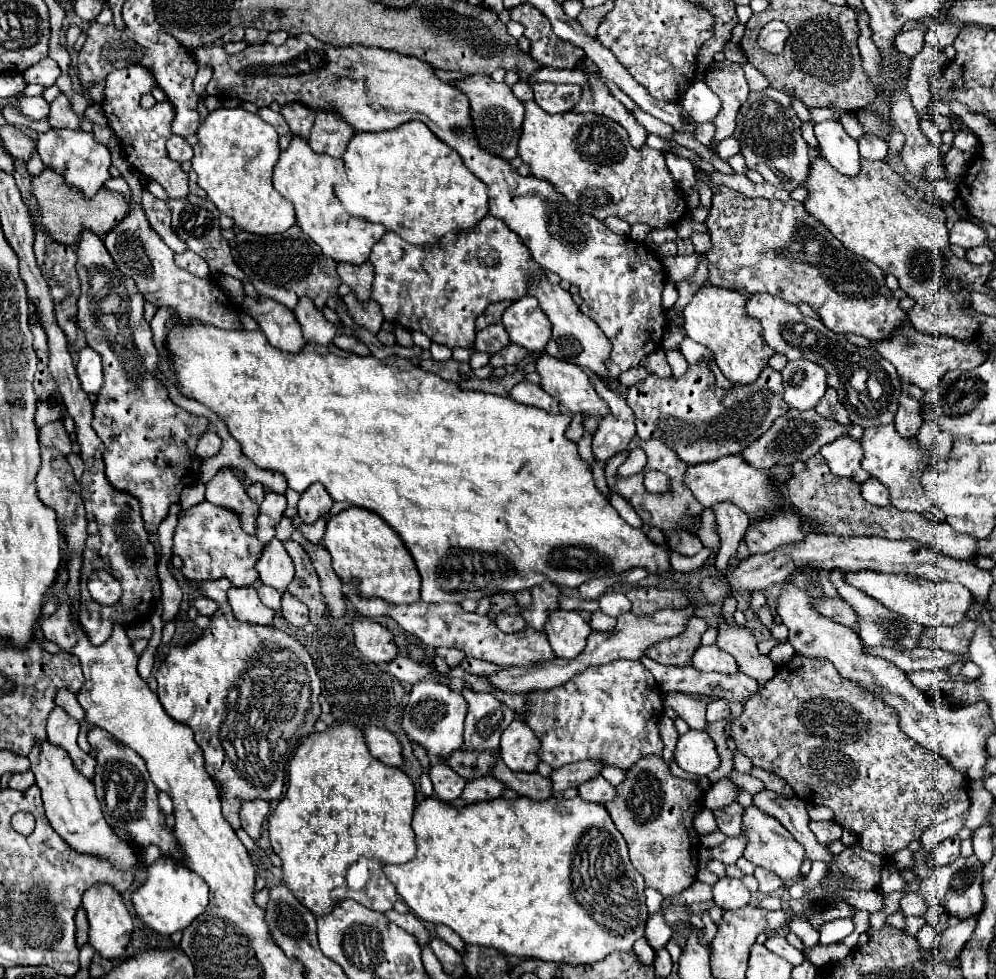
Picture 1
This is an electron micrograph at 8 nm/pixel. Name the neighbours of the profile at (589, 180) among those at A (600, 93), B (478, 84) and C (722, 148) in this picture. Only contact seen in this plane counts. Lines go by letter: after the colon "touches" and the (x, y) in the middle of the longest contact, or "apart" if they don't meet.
A: touches (615, 122)
B: touches (521, 128)
C: apart

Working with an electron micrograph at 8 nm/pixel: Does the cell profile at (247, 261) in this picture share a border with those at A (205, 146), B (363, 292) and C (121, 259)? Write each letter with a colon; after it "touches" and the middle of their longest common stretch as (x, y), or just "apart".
A: touches (267, 235)
B: touches (338, 274)
C: apart

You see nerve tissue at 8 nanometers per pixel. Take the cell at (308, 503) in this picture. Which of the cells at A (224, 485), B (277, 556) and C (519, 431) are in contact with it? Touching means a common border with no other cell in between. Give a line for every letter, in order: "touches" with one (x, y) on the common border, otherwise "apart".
A: apart
B: apart
C: touches (324, 487)

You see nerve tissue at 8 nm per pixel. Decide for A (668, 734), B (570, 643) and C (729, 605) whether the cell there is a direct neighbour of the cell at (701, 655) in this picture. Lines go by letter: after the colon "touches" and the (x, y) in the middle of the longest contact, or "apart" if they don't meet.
A: apart
B: apart
C: apart

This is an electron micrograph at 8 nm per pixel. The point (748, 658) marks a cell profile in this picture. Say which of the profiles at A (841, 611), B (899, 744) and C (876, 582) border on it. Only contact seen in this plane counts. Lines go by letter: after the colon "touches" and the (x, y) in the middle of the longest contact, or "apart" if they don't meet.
A: apart
B: touches (770, 678)
C: apart

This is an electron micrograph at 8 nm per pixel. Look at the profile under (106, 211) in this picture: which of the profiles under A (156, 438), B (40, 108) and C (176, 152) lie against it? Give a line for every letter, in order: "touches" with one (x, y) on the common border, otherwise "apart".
A: touches (89, 230)
B: apart
C: apart

